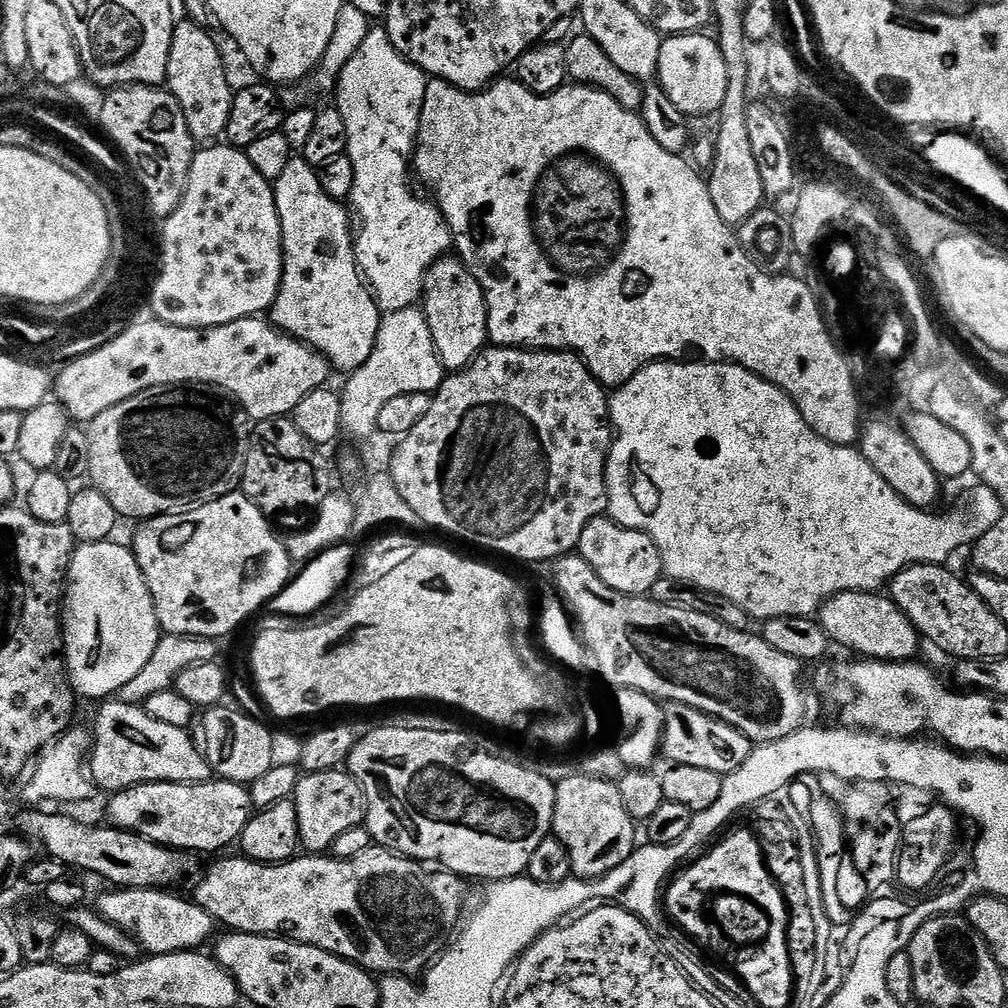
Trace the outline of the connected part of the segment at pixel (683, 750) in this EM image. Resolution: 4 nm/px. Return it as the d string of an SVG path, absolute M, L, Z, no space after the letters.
M668 702L663 705L662 711L664 737L660 750L663 759L668 759L669 765L698 766L702 770L714 770L725 777L729 772L738 770L738 766L746 762L746 758L750 758L754 745L746 738L746 734L742 734L734 726L685 704Z

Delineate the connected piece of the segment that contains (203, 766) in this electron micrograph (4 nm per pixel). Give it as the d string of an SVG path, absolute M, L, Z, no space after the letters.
M104 702L96 712L90 732L90 759L86 768L97 789L111 794L135 784L205 784L214 773L201 745L192 741L188 728L170 726L150 718L143 707L123 702Z

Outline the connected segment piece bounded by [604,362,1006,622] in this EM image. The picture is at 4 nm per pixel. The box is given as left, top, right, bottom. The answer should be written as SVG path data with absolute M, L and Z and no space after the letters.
M653 362L647 364L630 382L615 389L610 396L610 427L614 433L612 449L608 451L608 465L604 471L608 487L607 515L619 522L624 528L637 528L644 532L658 546L663 575L669 580L678 580L693 589L710 594L722 594L722 598L730 598L730 602L742 606L753 621L763 622L770 618L786 618L787 616L815 617L820 607L839 592L880 592L902 570L915 564L949 563L948 559L963 544L975 545L977 540L986 534L1006 514L1002 499L981 482L968 496L968 501L961 508L948 512L945 516L935 516L935 511L916 508L906 502L866 462L863 454L852 446L831 444L824 440L802 418L798 406L778 386L766 382L758 374L746 370L740 364L727 362Z

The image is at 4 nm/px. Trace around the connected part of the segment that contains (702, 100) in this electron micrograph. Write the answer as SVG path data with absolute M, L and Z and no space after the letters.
M669 35L661 39L655 79L670 102L687 118L719 113L726 98L726 58L722 58L715 39L704 35Z

